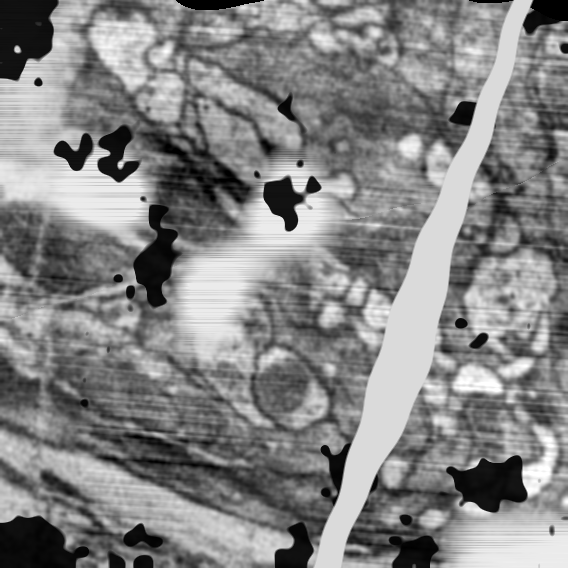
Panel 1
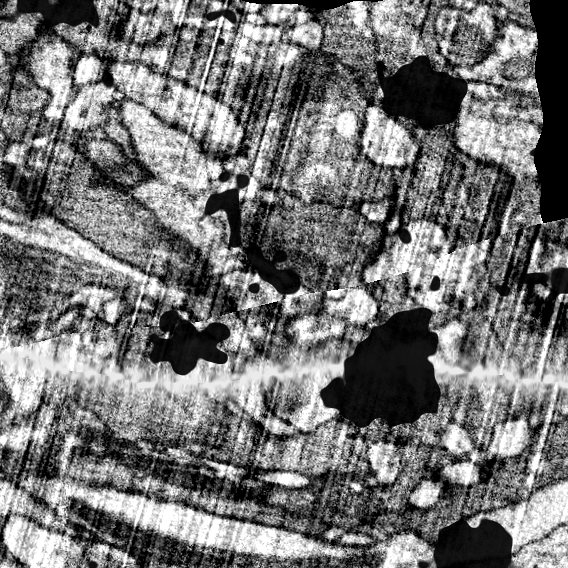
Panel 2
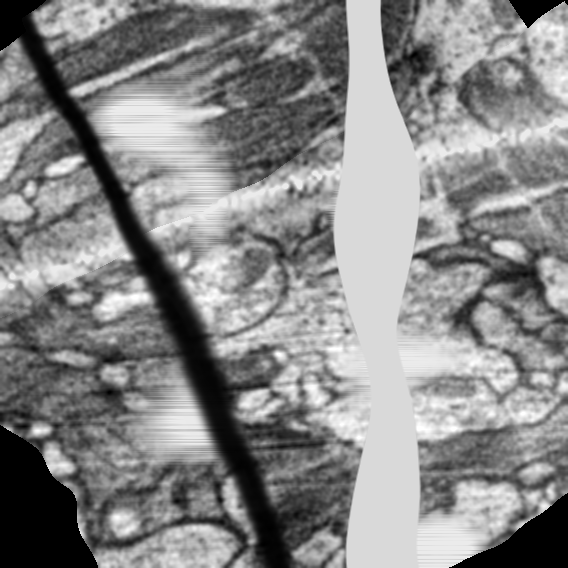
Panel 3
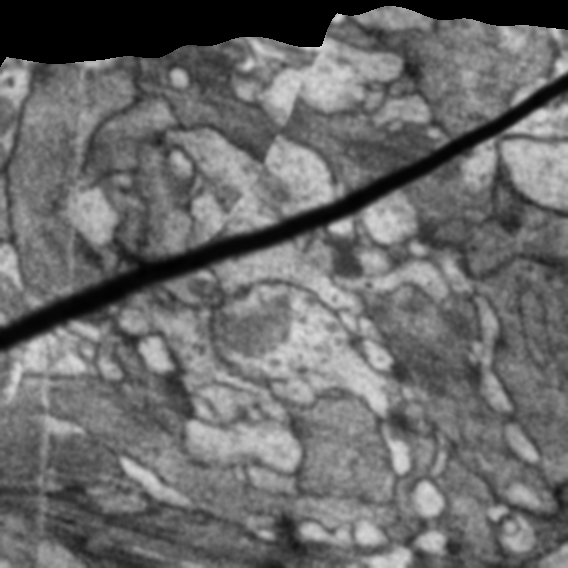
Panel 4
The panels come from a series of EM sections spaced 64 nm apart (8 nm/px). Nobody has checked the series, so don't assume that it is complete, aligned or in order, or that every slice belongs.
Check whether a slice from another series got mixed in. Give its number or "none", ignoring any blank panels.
none

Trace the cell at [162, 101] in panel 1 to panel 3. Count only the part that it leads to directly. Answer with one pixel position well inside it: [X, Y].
[540, 378]

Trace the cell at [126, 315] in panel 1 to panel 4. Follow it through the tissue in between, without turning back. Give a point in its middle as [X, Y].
[111, 372]

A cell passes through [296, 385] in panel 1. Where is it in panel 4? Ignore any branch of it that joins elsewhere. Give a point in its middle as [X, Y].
[271, 445]

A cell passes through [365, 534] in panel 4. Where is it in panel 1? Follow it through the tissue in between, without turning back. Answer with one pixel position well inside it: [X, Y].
[395, 470]

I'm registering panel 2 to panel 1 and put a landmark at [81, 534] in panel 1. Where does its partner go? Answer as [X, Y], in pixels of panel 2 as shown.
[113, 559]

